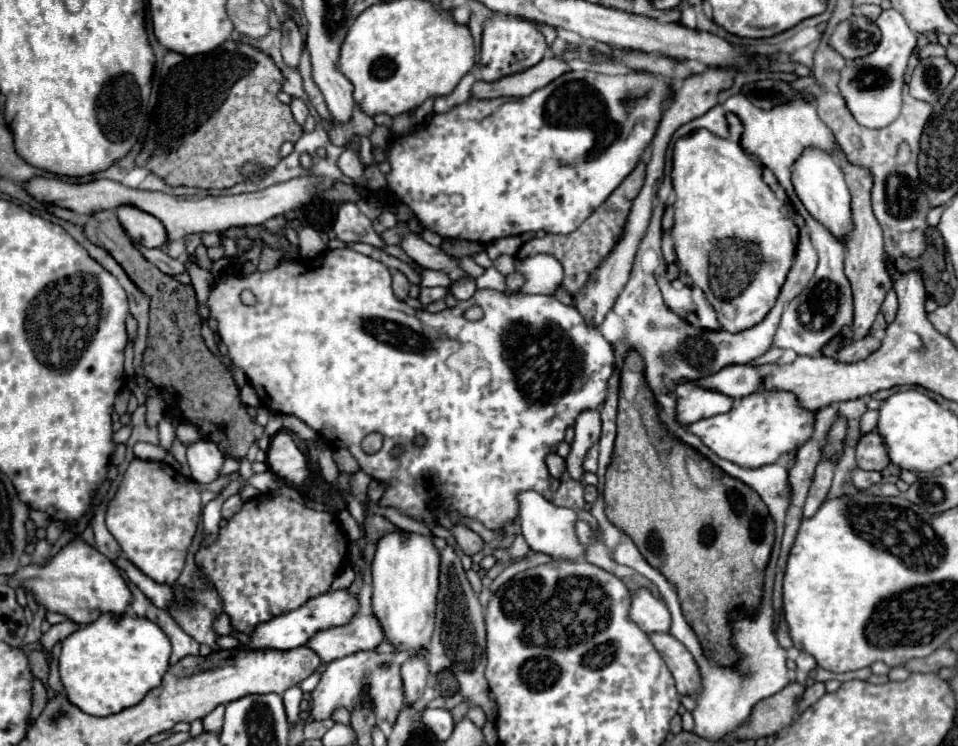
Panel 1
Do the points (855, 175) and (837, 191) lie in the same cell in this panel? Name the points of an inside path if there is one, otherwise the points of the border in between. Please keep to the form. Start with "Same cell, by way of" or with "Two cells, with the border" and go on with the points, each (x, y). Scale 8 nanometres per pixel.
Two cells, with the border (834, 153), (844, 173), (846, 184), (851, 194), (851, 221), (853, 228), (847, 231), (844, 242)

